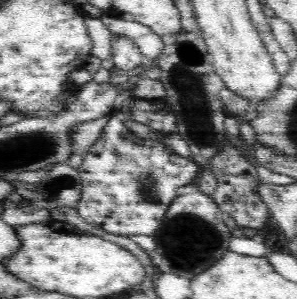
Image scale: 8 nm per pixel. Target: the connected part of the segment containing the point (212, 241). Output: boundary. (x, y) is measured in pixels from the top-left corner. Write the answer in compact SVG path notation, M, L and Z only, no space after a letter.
M202 191L178 196L166 211L166 220L162 230L158 230L158 254L154 254L154 266L162 266L162 270L170 270L174 266L178 277L190 282L197 273L208 270L228 251L230 230L222 219L222 210L210 195Z

